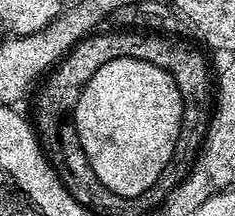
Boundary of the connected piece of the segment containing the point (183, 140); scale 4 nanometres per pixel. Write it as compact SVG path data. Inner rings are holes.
M115 29L114 32L123 37L133 35L129 37L129 43L131 43L131 54L127 56L129 59L141 59L169 71L173 75L173 83L177 83L177 91L181 91L183 125L179 129L179 138L175 144L179 148L179 153L173 151L169 163L165 163L165 171L161 171L161 175L155 180L159 185L159 197L165 200L167 196L163 193L163 189L173 191L173 187L177 187L187 178L183 169L190 173L195 168L195 158L199 156L200 148L207 135L209 110L213 105L213 73L211 77L211 69L207 66L206 55L208 54L198 44L179 35L134 29Z

